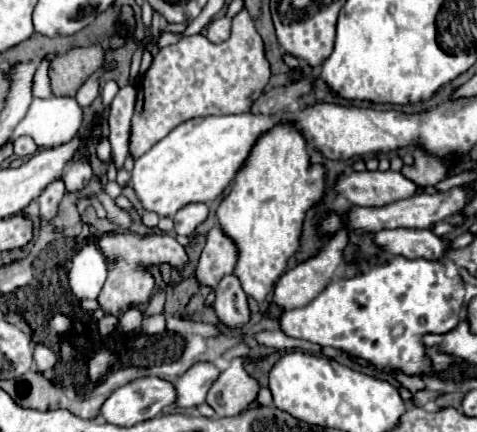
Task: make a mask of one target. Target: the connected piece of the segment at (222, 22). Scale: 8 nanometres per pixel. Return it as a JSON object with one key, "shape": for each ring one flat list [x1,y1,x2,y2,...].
{"shape":[[227,16,217,18,207,26,207,38,215,44,225,42,229,38,229,30,231,30,231,18,227,18]]}

